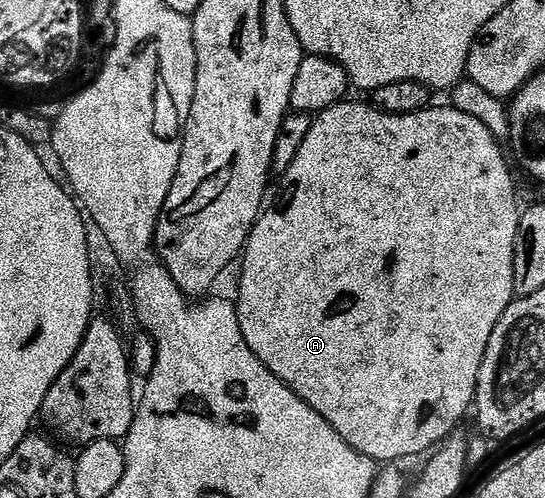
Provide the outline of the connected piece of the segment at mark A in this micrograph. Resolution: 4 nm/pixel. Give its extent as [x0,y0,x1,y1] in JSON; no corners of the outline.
[236,101,520,464]

